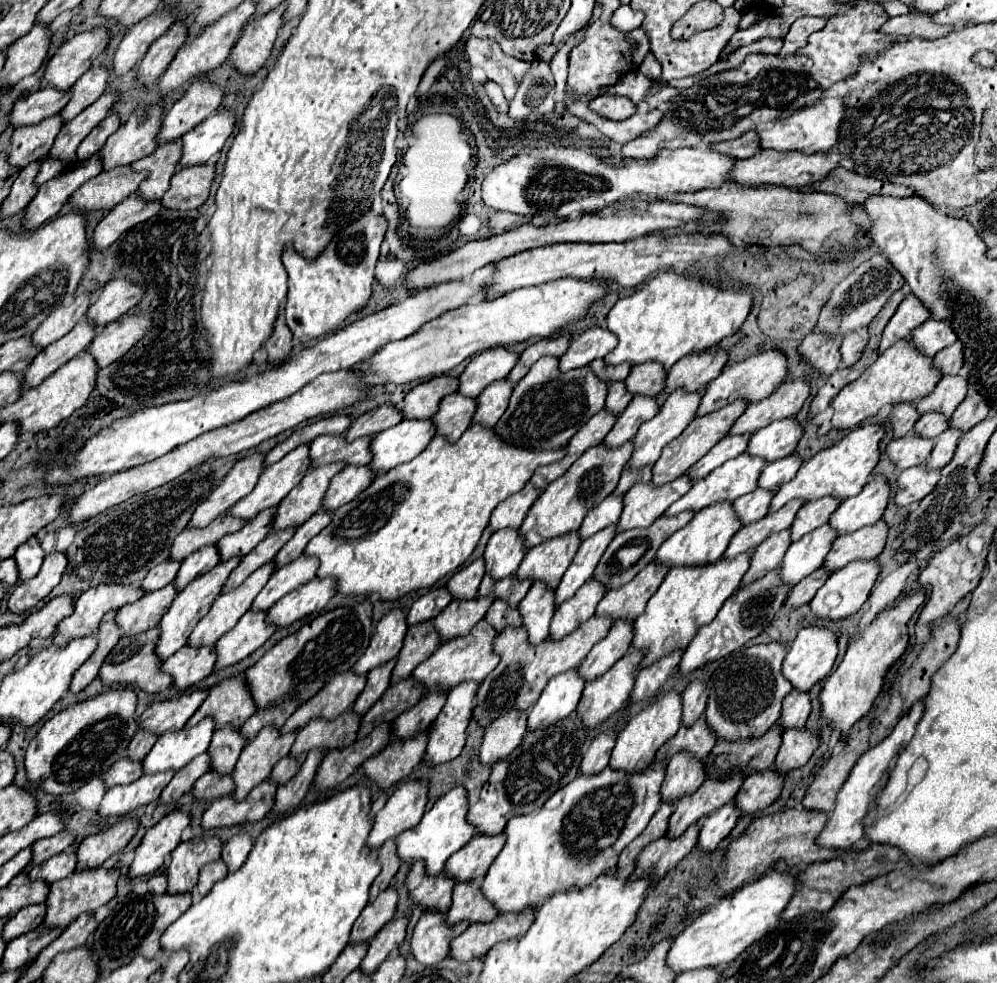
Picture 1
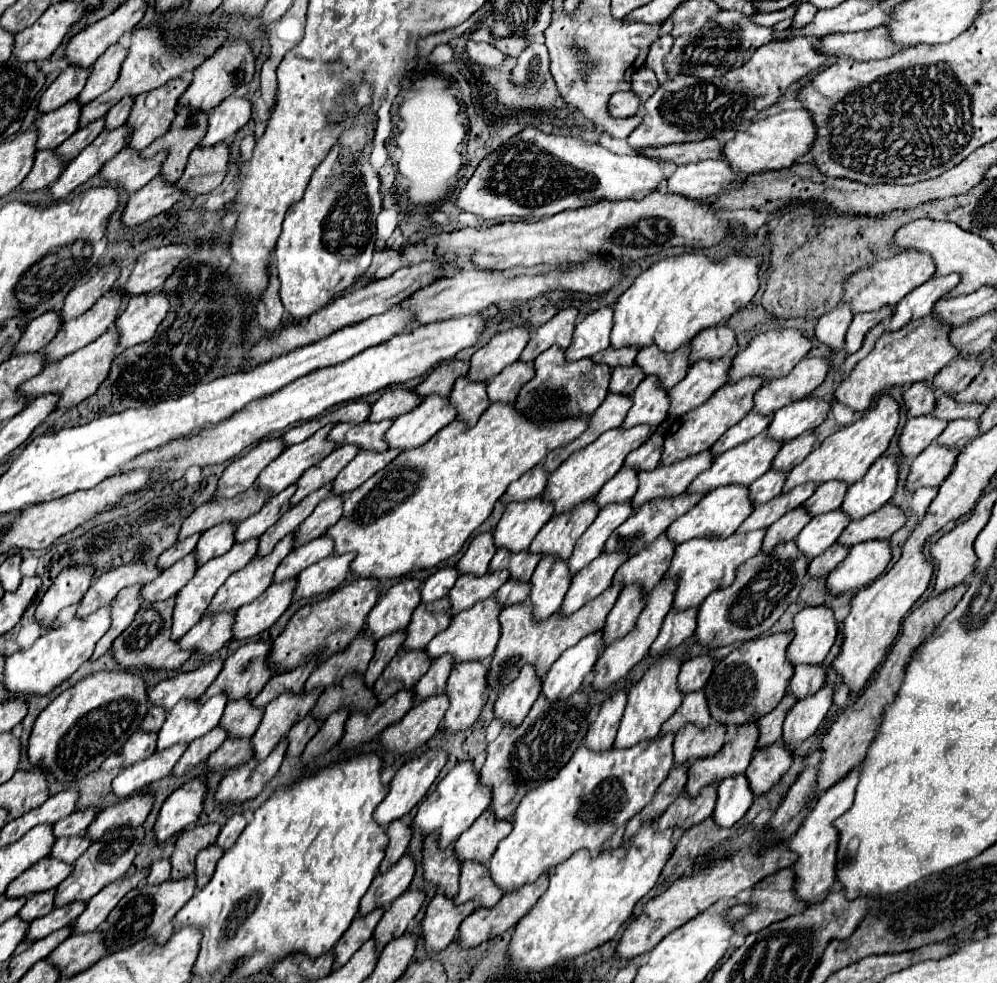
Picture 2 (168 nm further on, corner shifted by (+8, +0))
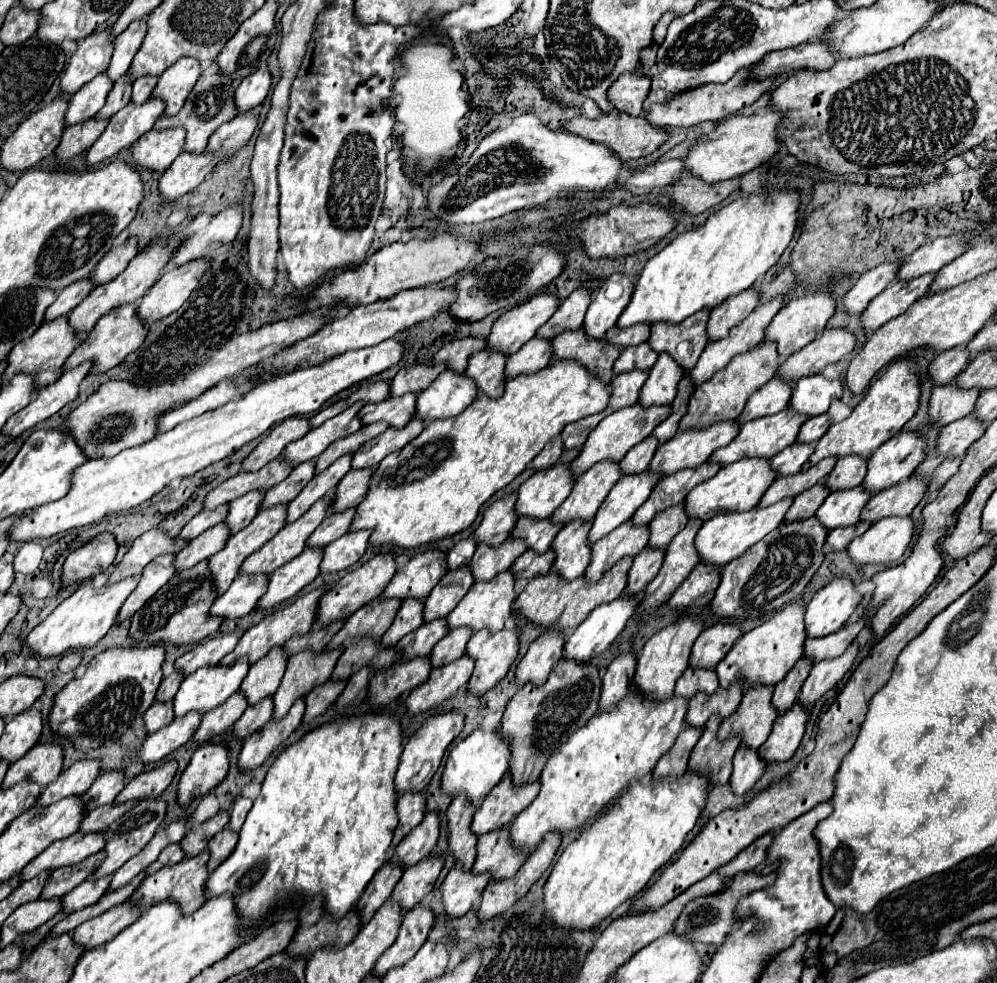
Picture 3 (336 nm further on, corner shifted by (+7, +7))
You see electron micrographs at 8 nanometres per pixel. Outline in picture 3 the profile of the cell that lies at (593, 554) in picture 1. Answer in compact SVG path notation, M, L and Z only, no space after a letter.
M651 471L637 475L637 479L619 479L619 483L615 483L615 487L609 491L607 499L603 501L591 523L587 535L589 545L611 533L621 523L629 521L633 513L647 501L657 481L659 477L653 475Z

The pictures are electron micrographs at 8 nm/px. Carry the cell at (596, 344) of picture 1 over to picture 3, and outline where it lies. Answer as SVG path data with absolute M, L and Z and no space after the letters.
M615 273L611 277L621 277L621 287L623 293L619 299L607 299L605 287L599 289L595 299L591 301L585 321L583 321L583 331L589 339L603 339L603 335L617 323L621 311L625 309L625 303L629 303L629 297L633 293L633 279L621 273Z

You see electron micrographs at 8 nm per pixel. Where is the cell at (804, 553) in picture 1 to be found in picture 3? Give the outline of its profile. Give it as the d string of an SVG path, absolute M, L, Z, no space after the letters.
M863 485L853 487L849 491L833 491L817 509L817 519L827 531L855 525L859 521L861 509L869 499L871 493L865 491Z

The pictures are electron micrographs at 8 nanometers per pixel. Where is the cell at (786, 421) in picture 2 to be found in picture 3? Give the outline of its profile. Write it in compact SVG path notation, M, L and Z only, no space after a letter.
M821 373L813 377L801 377L793 389L789 407L805 417L827 413L835 399L841 399L843 383L827 381Z

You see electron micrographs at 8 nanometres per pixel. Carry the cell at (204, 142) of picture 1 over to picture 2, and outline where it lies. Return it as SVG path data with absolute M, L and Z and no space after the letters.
M230 96L210 114L210 126L200 146L214 146L230 140L252 116L252 100L246 96Z

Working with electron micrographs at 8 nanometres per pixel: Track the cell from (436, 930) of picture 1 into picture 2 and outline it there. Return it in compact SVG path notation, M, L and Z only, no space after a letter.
M438 892L430 900L430 904L426 908L426 916L422 920L426 948L430 952L444 950L456 938L456 930L458 930L460 922L468 914L472 914L474 908L476 908L474 902L464 902L460 906L456 906L454 900L444 898L444 894Z

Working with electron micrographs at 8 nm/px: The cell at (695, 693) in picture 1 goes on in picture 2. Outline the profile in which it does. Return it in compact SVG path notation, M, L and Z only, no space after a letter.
M696 656L696 658L686 660L678 674L678 688L684 694L702 690L710 678L714 666L716 666L716 660L712 656Z

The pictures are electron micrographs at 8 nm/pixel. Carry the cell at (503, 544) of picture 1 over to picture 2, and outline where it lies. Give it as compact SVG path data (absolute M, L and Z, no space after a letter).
M540 496L528 500L528 502L510 502L506 506L506 512L502 514L496 530L494 530L494 540L496 540L496 546L498 548L508 548L510 552L520 552L520 550L526 550L532 542L532 538L540 532L540 528L552 518L552 512L554 512L554 506L552 502L546 502Z

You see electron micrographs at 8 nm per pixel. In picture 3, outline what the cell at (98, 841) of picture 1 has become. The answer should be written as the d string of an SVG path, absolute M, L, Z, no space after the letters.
M169 761L169 763L163 763L151 771L145 771L137 777L133 777L125 789L117 795L117 799L113 803L117 805L123 805L123 803L129 803L129 801L147 801L147 799L157 799L165 789L167 785L171 783L173 775L177 771L177 763L175 761Z

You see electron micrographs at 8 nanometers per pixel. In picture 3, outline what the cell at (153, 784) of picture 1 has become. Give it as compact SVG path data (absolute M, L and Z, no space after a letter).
M185 715L181 719L173 719L169 727L157 731L157 735L149 735L141 749L137 751L137 759L145 765L159 763L169 757L175 749L185 745L201 723L201 715Z

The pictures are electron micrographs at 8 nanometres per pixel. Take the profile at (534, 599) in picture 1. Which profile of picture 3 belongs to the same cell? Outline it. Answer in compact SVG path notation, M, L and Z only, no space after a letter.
M569 523L569 527L563 527L553 539L551 545L551 549L555 551L553 571L559 577L563 577L563 581L577 579L589 565L591 547L585 543L589 525L591 523L585 523L585 527L581 527L581 523Z

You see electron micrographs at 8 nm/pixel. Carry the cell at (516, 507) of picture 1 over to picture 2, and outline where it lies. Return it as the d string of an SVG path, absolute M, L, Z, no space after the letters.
M544 464L534 466L522 478L518 478L516 482L510 484L510 488L506 490L502 502L504 504L508 504L508 502L520 502L520 500L528 500L528 498L534 498L534 496L542 494L544 488L546 488L548 476L550 474L544 470Z

